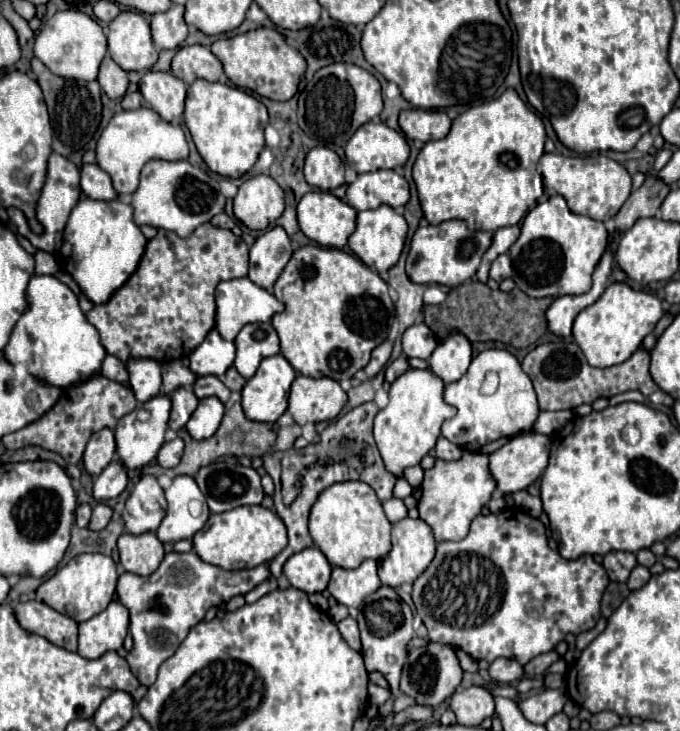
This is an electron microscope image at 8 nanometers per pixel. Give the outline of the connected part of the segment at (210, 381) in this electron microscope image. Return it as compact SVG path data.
M199 376L193 392L197 398L209 398L209 396L217 396L223 404L229 400L231 390L217 378L217 376Z

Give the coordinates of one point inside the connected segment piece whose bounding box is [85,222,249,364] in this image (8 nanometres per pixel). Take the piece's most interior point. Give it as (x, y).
(167, 307)

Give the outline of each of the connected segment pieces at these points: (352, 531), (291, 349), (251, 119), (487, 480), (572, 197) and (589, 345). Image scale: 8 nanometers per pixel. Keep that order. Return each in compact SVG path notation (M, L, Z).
M337 482L325 488L311 508L309 532L315 546L327 556L331 566L357 568L361 560L381 560L391 548L391 522L375 490L365 482Z
M309 244L293 252L291 260L275 282L273 294L285 304L285 310L275 314L271 320L281 340L281 354L297 372L309 378L353 378L355 372L367 366L371 352L387 340L389 322L395 316L395 304L389 296L387 282L375 270L365 266L357 256L337 248L321 248Z
M195 80L187 90L185 124L205 164L227 178L243 176L265 148L263 130L269 124L269 114L263 102L247 92L221 82Z
M463 450L461 460L451 460L451 462L437 460L431 470L425 470L423 496L417 504L419 518L433 528L437 542L461 540L467 536L473 518L489 502L493 490L495 490L495 484L493 484L493 478L489 476L487 456Z
M543 154L538 162L537 171L542 175L545 186L553 188L567 200L571 212L585 216L589 214L591 218L601 222L613 218L631 194L631 174L627 172L627 168L601 154L583 158L563 154Z
M609 284L601 298L579 312L573 322L573 338L583 350L587 362L595 368L609 368L625 362L643 342L643 338L653 332L655 324L661 320L663 308L657 296L629 288L627 284Z

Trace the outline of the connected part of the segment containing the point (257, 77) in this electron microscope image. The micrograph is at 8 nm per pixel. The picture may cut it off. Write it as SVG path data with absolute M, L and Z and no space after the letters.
M257 28L231 38L221 38L211 46L211 52L221 60L227 78L239 86L257 92L271 100L289 100L297 92L301 76L305 74L305 58L297 48L289 46L285 36L273 28Z

